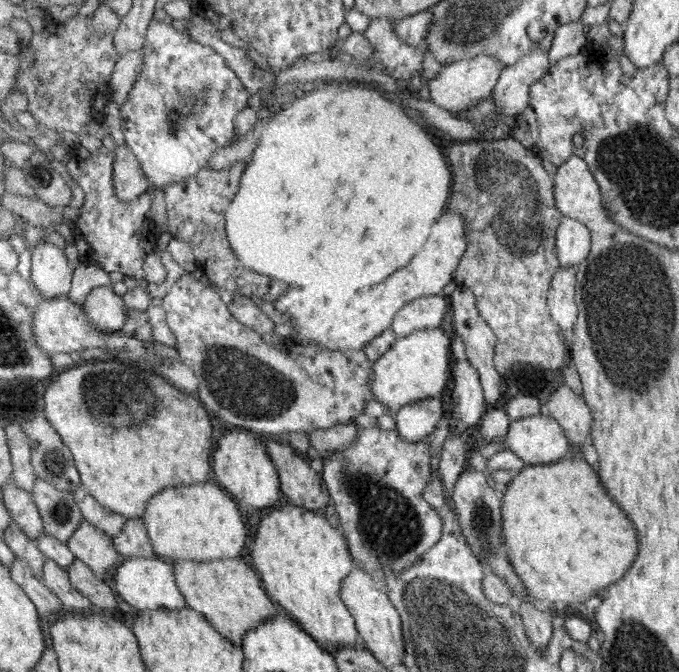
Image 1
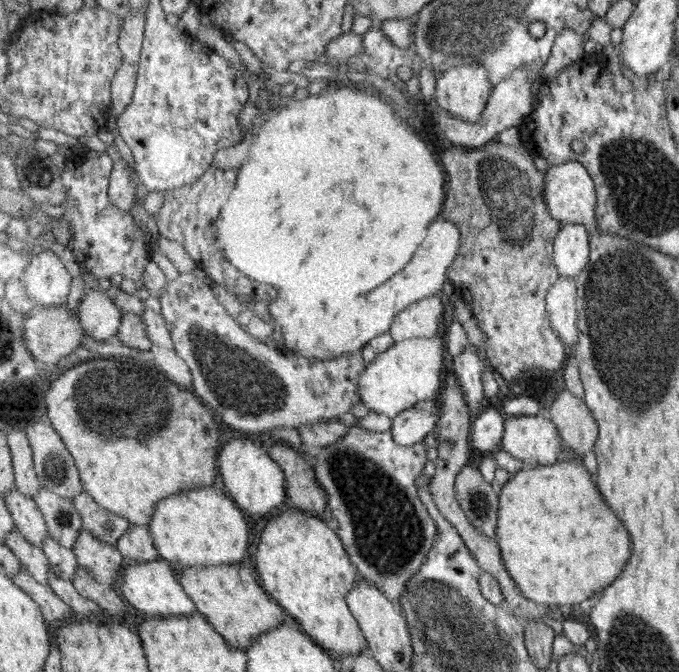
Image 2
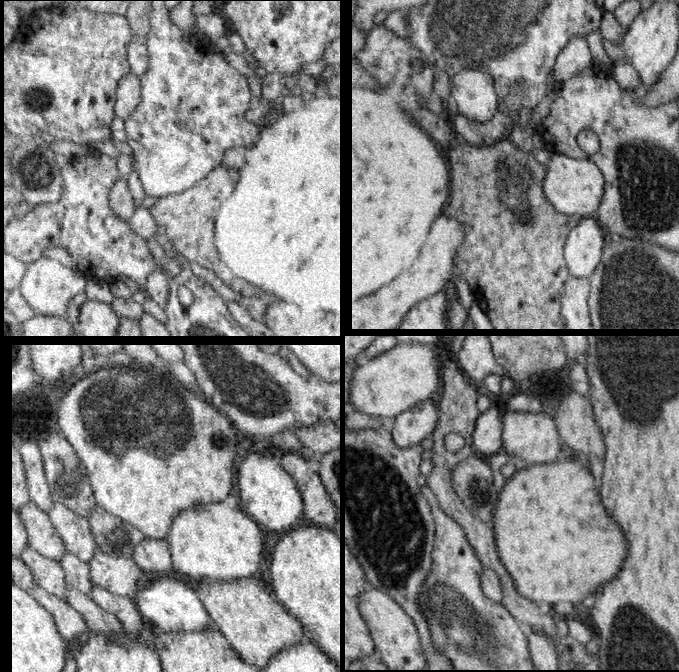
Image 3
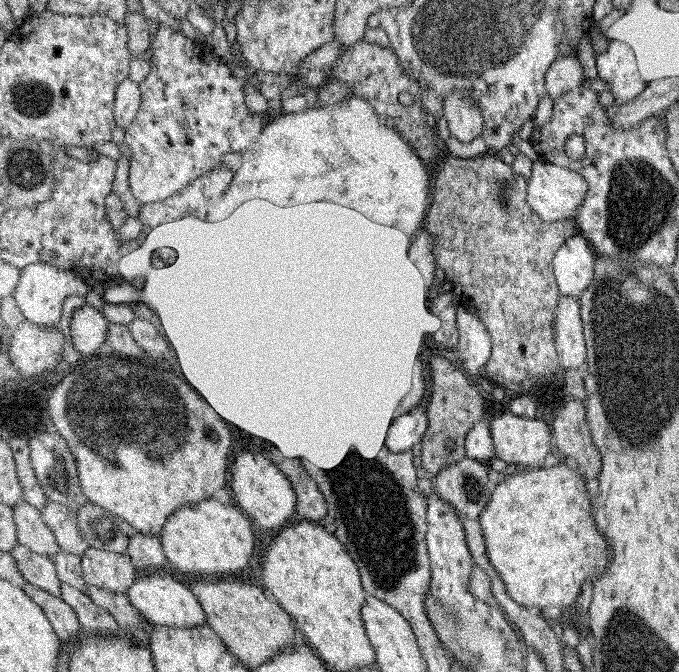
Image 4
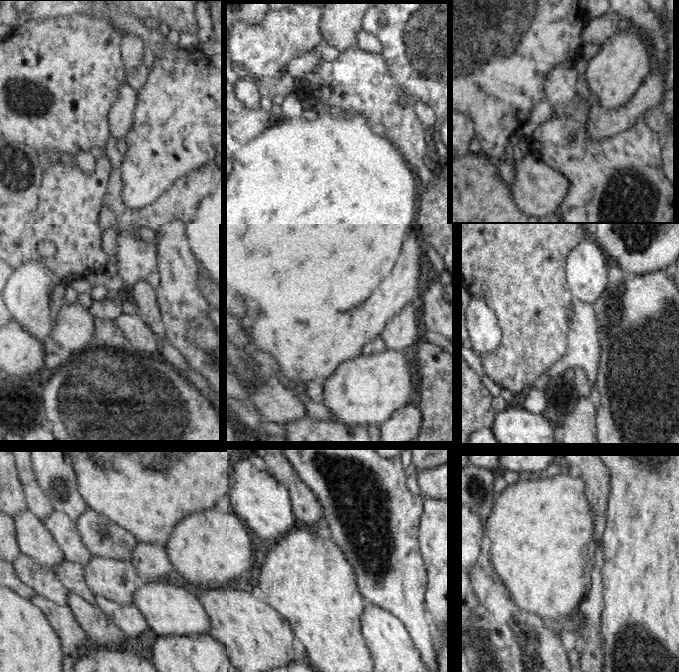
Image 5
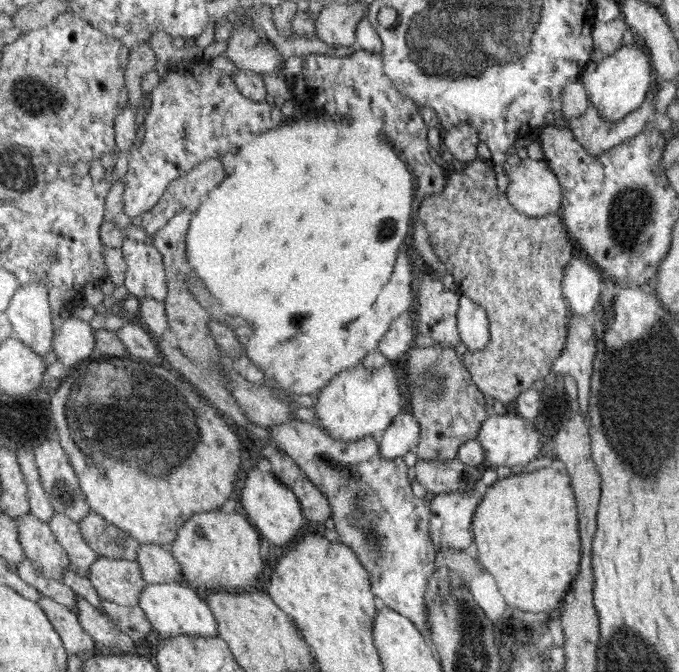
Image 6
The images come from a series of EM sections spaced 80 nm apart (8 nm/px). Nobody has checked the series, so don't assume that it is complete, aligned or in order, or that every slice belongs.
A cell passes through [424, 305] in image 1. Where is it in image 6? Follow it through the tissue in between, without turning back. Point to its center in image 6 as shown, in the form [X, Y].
[400, 341]

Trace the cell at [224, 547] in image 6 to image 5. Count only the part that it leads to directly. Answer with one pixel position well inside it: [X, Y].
[211, 550]

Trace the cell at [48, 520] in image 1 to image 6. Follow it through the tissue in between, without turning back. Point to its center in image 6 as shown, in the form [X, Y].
[69, 533]

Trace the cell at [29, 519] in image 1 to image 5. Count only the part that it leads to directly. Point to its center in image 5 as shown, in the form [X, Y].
[36, 539]

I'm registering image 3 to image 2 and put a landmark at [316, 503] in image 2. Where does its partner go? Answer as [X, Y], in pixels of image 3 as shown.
[327, 512]

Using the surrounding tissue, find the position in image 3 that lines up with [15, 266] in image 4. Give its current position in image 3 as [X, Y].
[19, 266]

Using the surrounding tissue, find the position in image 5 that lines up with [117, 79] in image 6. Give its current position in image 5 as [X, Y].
[111, 79]

